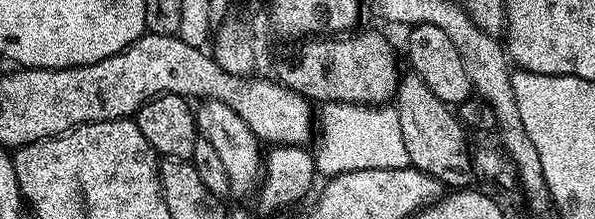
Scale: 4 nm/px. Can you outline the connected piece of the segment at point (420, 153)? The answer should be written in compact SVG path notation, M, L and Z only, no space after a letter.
M413 71L399 78L399 91L393 98L394 108L399 111L401 136L405 138L405 151L411 160L410 168L420 169L445 187L452 190L468 188L477 177L472 150L467 150L467 133L464 122L448 106L444 105L429 87Z

